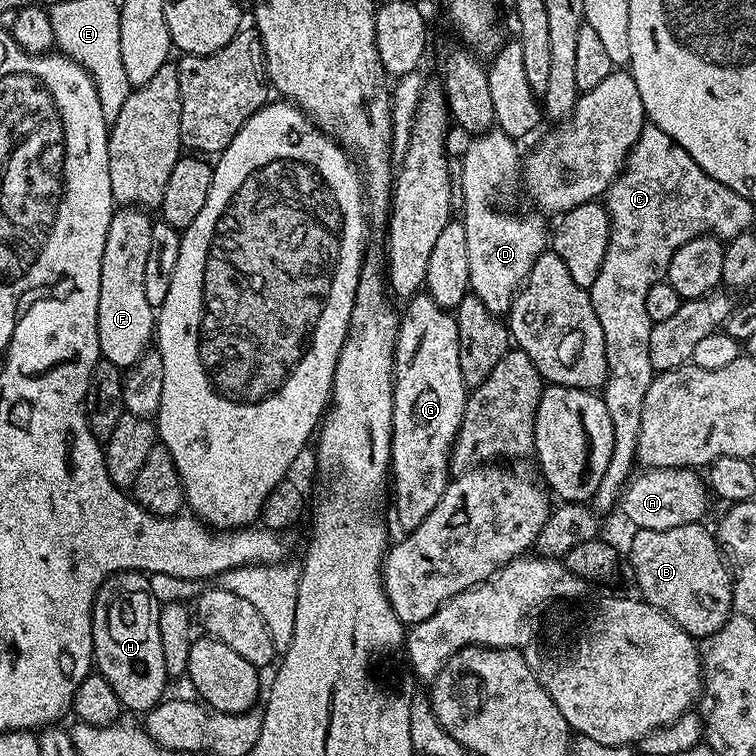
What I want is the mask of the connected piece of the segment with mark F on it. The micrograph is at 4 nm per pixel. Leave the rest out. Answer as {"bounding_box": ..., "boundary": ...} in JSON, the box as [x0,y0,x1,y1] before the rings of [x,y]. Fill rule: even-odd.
{"bounding_box":[98,210,156,368],"boundary":[[[118,210],[113,213],[107,230],[106,247],[102,252],[102,272],[99,274],[98,332],[99,350],[103,359],[118,366],[129,368],[137,363],[151,343],[156,314],[144,292],[144,272],[150,254],[153,221],[142,210]]]}

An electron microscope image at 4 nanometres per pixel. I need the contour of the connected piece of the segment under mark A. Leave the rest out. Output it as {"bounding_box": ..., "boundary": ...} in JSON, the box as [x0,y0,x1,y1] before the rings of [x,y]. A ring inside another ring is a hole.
{"bounding_box":[620,468,708,530],"boundary":[[[652,468],[645,469],[641,473],[631,477],[621,493],[620,510],[623,510],[632,524],[631,527],[638,530],[670,530],[677,526],[699,523],[704,518],[702,516],[706,510],[708,490],[705,481],[698,478],[697,471],[686,468]]]}

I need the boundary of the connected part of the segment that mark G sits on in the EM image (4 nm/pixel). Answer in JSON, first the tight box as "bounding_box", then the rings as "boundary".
{"bounding_box":[390,294,466,530],"boundary":[[[417,294],[407,301],[404,313],[399,313],[398,334],[396,335],[396,368],[392,372],[392,385],[394,386],[394,398],[392,399],[392,462],[390,465],[390,486],[396,490],[396,520],[404,527],[404,530],[416,528],[438,506],[442,494],[446,490],[450,479],[449,460],[452,454],[452,447],[456,444],[456,436],[460,432],[460,423],[463,420],[463,410],[466,399],[466,389],[462,382],[462,366],[458,366],[458,326],[455,315],[451,311],[438,306],[434,298],[427,294]]]}

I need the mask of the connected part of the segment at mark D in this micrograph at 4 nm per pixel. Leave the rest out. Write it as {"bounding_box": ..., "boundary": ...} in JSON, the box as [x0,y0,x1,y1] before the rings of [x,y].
{"bounding_box":[458,130,550,317],"boundary":[[[493,130],[473,136],[467,142],[468,149],[464,152],[460,168],[458,164],[458,192],[464,195],[462,221],[469,250],[469,289],[471,295],[482,298],[482,306],[486,306],[486,310],[503,317],[511,310],[514,298],[524,285],[524,279],[530,274],[534,262],[549,247],[550,228],[544,225],[545,217],[539,211],[531,210],[525,216],[515,216],[512,212],[496,208],[496,191],[510,187],[515,180],[517,183],[522,172],[522,152],[516,149],[517,141],[505,132]]]}

